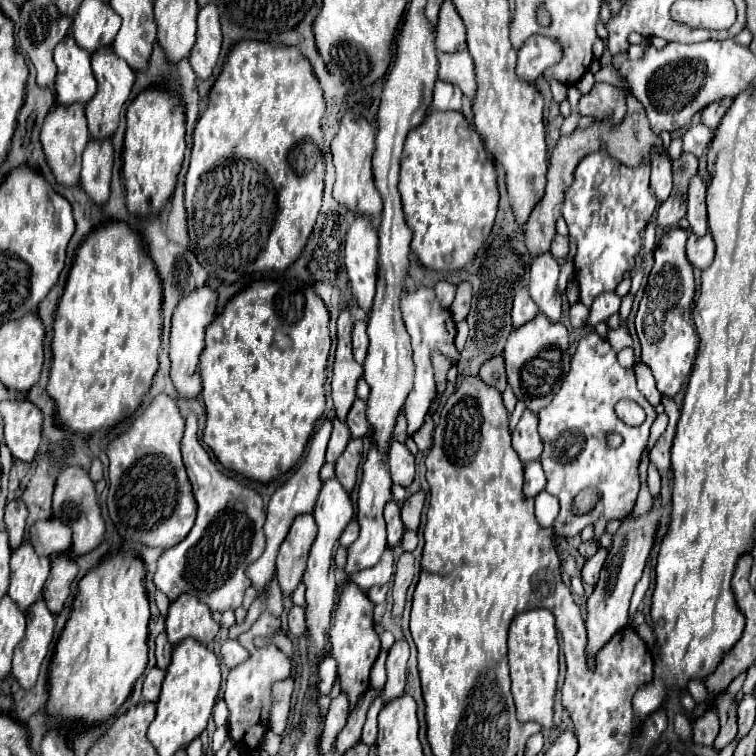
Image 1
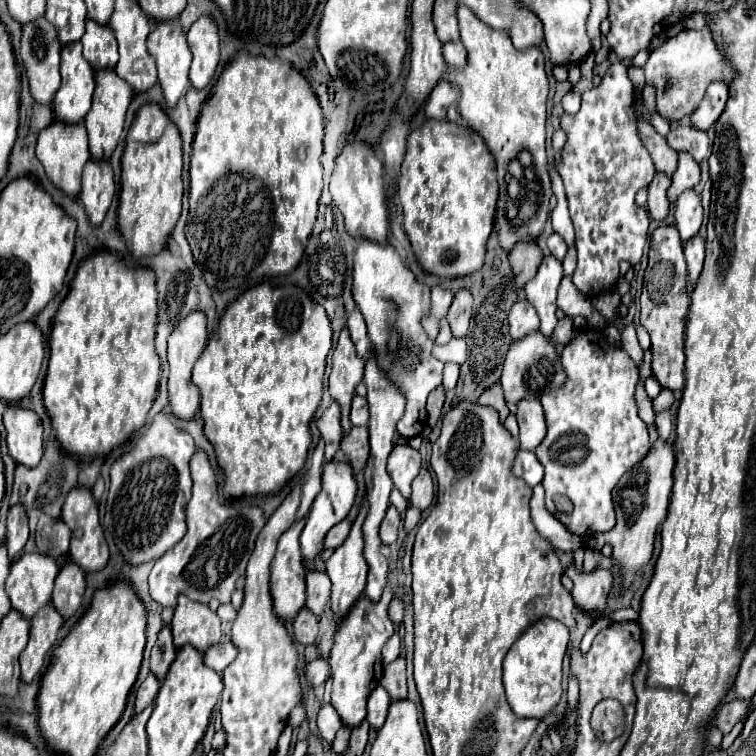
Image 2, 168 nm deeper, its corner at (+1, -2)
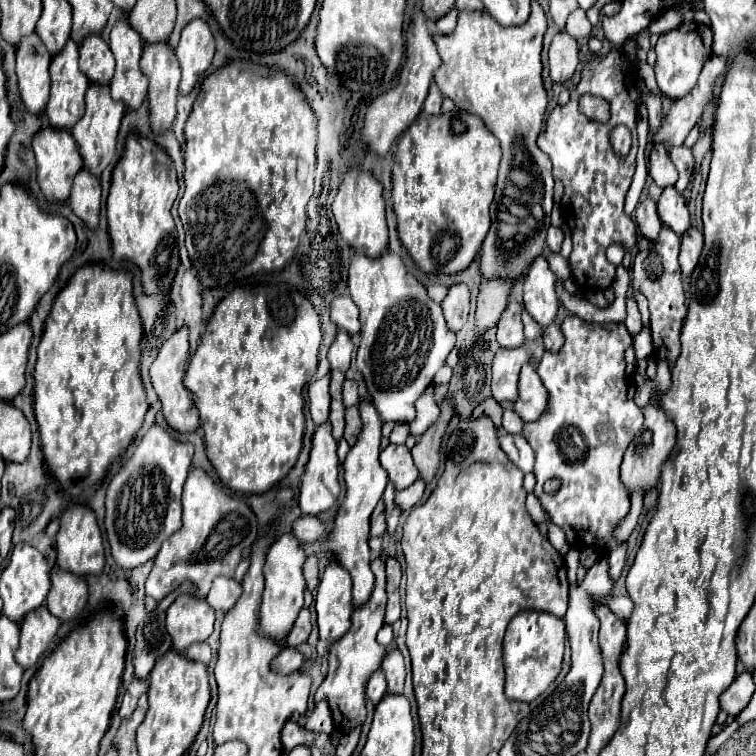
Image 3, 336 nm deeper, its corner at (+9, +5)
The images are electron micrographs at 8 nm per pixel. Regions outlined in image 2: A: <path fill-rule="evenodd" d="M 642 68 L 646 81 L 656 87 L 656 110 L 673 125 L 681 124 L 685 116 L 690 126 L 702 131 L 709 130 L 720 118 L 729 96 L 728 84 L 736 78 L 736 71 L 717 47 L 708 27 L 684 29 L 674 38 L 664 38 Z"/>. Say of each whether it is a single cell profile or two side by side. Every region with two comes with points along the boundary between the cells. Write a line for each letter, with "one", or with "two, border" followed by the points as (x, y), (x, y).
A: two, border (727, 84), (722, 80), (714, 80), (705, 89), (703, 97), (690, 113), (688, 119)

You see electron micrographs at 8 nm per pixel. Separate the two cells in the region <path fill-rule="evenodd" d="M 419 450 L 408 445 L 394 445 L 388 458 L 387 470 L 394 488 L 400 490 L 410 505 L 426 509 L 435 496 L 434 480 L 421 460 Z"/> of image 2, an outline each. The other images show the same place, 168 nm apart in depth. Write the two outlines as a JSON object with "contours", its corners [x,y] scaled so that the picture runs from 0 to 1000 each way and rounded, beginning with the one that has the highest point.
{"contours":[[[[521,589],[513,606],[512,622],[520,634],[521,646],[529,648],[534,659],[545,653],[545,638],[556,619],[561,616],[554,595],[540,589]]],[[[562,615],[556,619],[554,627],[546,634],[545,653],[540,660],[542,668],[552,673],[563,673],[573,664],[575,656],[574,635]]]]}

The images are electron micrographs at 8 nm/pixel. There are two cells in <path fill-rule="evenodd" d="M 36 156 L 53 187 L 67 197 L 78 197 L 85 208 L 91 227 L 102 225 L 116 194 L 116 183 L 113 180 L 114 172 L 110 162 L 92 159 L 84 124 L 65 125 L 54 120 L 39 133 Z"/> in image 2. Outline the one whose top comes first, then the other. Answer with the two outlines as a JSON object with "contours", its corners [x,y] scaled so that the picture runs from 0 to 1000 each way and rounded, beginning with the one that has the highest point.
{"contours":[[[[71,159],[67,165],[52,176],[48,189],[48,206],[57,218],[60,229],[70,247],[89,261],[103,261],[108,249],[108,228],[118,210],[116,180],[110,163],[86,165]]],[[[118,210],[108,228],[103,263],[112,275],[122,302],[135,298],[153,257],[149,224],[143,213]]]]}

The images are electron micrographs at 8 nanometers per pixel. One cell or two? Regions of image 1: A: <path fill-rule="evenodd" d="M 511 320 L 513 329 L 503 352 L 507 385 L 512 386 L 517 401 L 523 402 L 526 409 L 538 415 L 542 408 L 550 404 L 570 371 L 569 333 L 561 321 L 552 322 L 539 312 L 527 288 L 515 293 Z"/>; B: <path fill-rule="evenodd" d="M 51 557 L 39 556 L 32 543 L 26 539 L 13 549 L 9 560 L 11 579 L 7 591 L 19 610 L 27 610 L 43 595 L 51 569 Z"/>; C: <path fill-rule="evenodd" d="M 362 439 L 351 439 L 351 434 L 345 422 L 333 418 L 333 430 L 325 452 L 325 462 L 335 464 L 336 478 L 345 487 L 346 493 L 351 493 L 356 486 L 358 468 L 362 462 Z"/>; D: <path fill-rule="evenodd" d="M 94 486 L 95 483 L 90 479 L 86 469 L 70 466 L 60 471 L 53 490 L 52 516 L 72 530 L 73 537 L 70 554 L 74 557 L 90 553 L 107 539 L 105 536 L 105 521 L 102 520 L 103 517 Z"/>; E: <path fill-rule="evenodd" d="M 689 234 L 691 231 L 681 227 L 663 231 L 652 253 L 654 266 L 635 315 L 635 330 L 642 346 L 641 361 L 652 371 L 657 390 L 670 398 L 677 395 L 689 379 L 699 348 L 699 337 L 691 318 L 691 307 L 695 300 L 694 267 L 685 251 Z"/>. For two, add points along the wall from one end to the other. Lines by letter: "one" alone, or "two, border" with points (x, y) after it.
A: two, border (539, 312), (526, 323), (513, 329)
B: one
C: two, border (351, 439), (343, 451), (335, 463)
D: one
E: one

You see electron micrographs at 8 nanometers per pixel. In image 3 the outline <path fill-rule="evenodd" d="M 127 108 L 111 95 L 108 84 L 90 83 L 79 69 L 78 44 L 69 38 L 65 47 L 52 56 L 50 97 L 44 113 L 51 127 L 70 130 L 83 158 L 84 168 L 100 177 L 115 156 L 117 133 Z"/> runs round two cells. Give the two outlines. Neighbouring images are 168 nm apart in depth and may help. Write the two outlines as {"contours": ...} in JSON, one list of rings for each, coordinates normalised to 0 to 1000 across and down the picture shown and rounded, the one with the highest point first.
{"contours":[[[[91,50],[86,62],[69,74],[66,85],[66,128],[58,149],[65,156],[67,168],[93,172],[112,146],[111,127],[118,116],[118,104],[104,91],[103,58]]],[[[119,110],[111,127],[112,146],[107,157],[93,171],[102,188],[110,209],[111,222],[116,222],[123,231],[132,234],[152,206],[155,176],[168,143],[163,135],[153,134],[147,126],[143,111]]]]}

